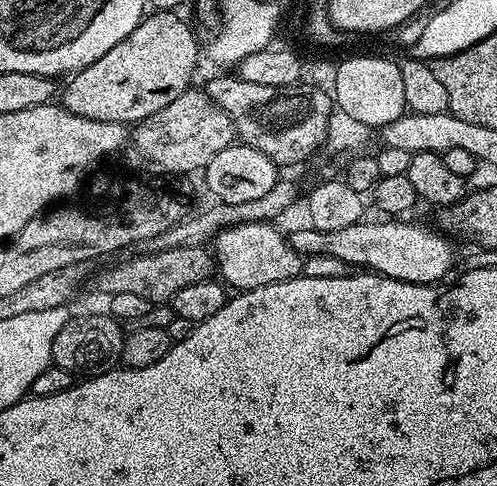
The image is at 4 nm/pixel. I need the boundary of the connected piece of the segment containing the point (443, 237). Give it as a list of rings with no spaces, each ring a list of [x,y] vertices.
[[[361,221],[346,225],[346,229],[333,231],[314,231],[311,226],[303,225],[296,232],[291,232],[290,242],[302,257],[313,254],[333,255],[348,263],[349,268],[367,269],[391,279],[401,279],[403,283],[436,285],[451,269],[453,240],[447,234],[439,230],[431,231],[420,223],[408,223],[412,221],[368,222]]]

